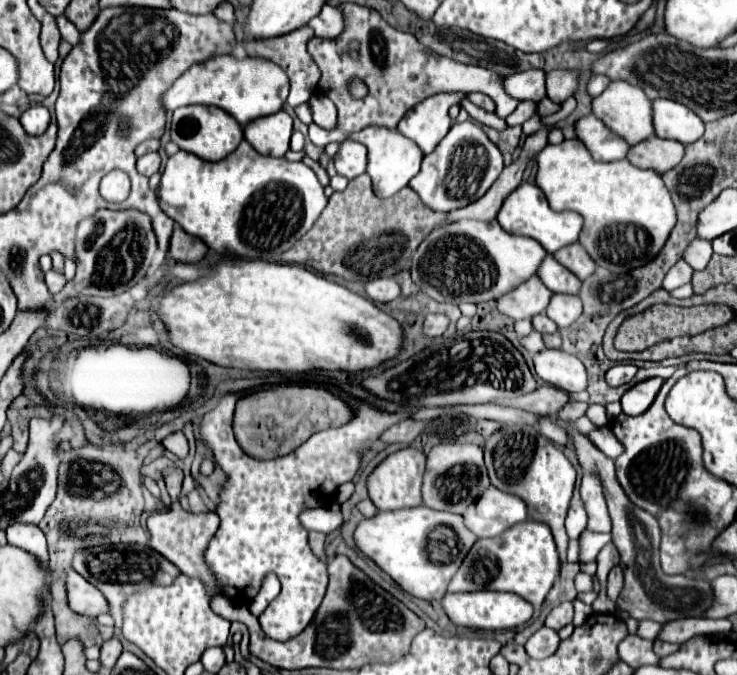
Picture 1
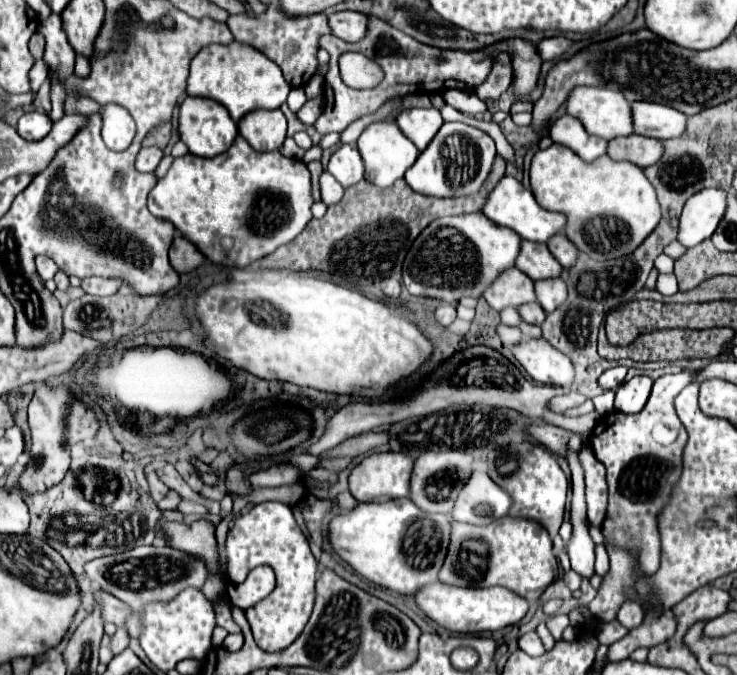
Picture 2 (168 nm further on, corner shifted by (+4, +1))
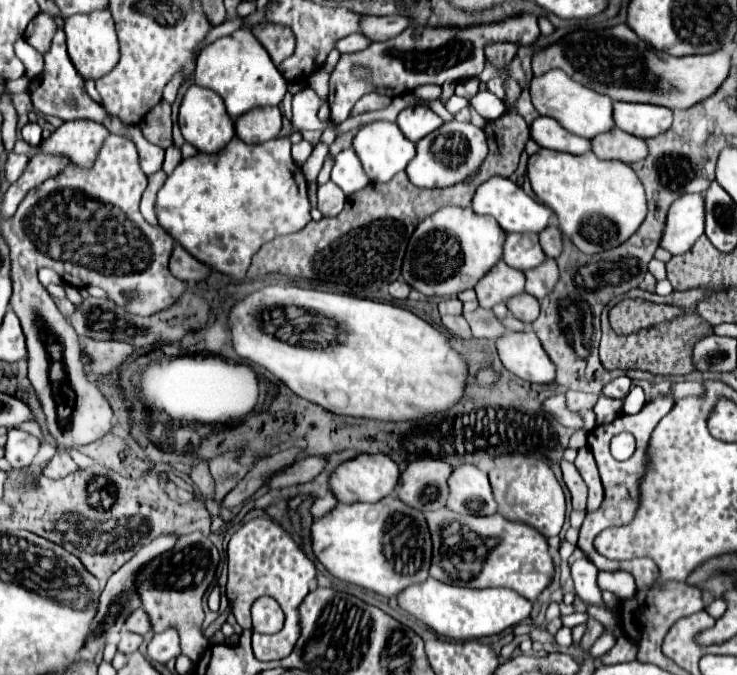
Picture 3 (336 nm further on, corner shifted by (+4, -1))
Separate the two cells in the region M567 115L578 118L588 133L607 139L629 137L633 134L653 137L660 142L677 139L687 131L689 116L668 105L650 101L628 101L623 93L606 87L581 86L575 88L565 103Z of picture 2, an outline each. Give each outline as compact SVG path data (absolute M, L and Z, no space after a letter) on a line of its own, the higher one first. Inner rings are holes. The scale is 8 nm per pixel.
M581 86L572 90L565 106L567 115L578 118L588 133L607 139L608 142L635 134L631 101L618 91L606 87Z
M650 101L631 102L631 106L635 134L665 142L687 131L689 116L678 109Z

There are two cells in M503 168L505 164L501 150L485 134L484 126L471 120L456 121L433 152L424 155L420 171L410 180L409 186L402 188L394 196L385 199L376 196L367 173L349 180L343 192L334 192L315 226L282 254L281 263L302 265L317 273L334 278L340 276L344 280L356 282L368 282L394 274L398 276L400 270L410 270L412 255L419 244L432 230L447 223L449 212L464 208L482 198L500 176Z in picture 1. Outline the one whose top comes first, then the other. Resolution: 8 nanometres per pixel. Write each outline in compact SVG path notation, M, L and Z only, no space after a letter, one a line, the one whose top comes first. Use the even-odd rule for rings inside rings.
M471 120L456 121L433 152L424 155L420 171L410 180L409 188L420 196L420 201L428 208L449 213L482 198L503 168L501 150L485 134L484 126Z
M361 174L357 178L349 180L347 188L343 192L334 192L328 199L326 209L322 211L315 226L300 238L289 250L281 256L281 263L298 264L317 273L330 277L340 276L344 280L356 280L356 282L368 282L382 278L382 276L399 275L399 272L410 270L412 255L416 252L424 238L440 225L447 223L449 213L434 211L424 202L420 196L406 186L390 198L379 198L371 186L371 178L368 174Z

